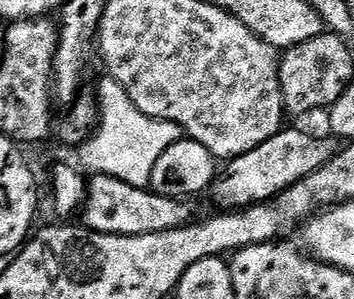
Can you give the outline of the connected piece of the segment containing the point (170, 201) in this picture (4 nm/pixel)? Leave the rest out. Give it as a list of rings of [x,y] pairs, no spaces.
[[[105,174],[95,175],[87,183],[86,197],[82,207],[83,225],[99,234],[117,234],[118,236],[138,236],[177,230],[193,221],[189,203],[175,198],[166,198],[152,193],[151,189],[131,186],[117,178]]]

